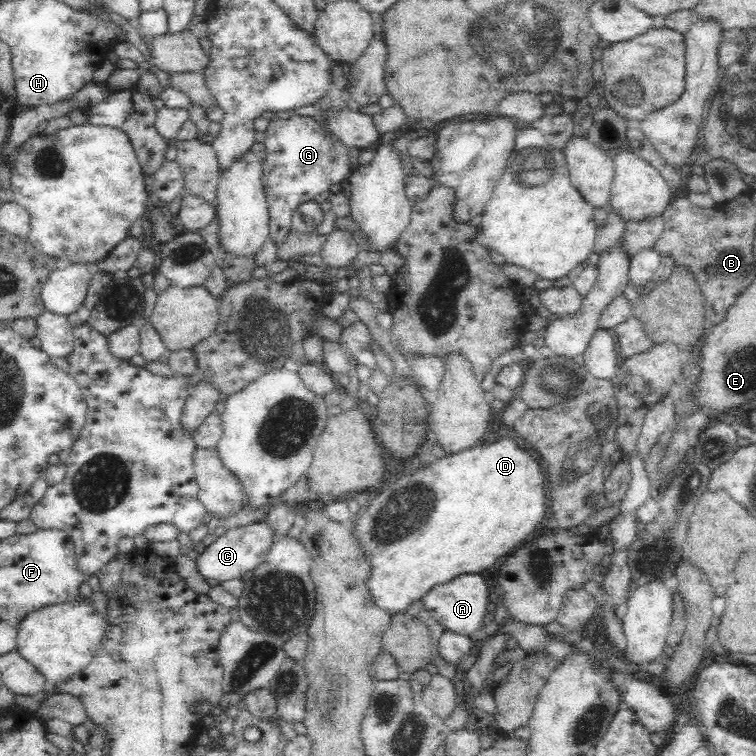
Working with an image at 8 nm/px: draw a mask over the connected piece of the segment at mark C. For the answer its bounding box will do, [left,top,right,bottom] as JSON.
[196,520,275,583]

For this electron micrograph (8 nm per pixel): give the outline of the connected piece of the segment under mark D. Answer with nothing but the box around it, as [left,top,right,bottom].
[354,438,546,613]

